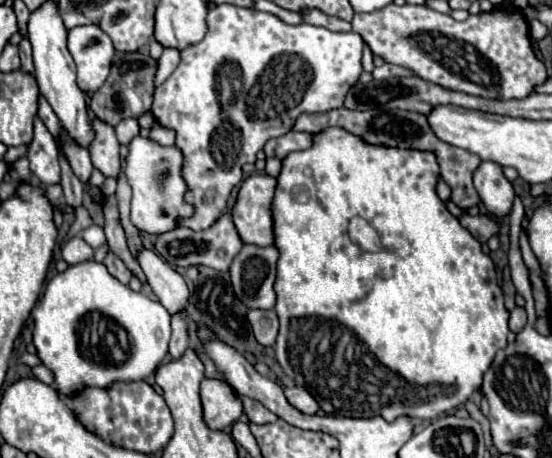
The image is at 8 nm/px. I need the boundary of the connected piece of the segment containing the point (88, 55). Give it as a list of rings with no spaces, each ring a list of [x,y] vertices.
[[[99,25],[73,27],[67,39],[69,53],[77,65],[77,85],[85,93],[97,91],[109,71],[115,55],[111,37]]]

